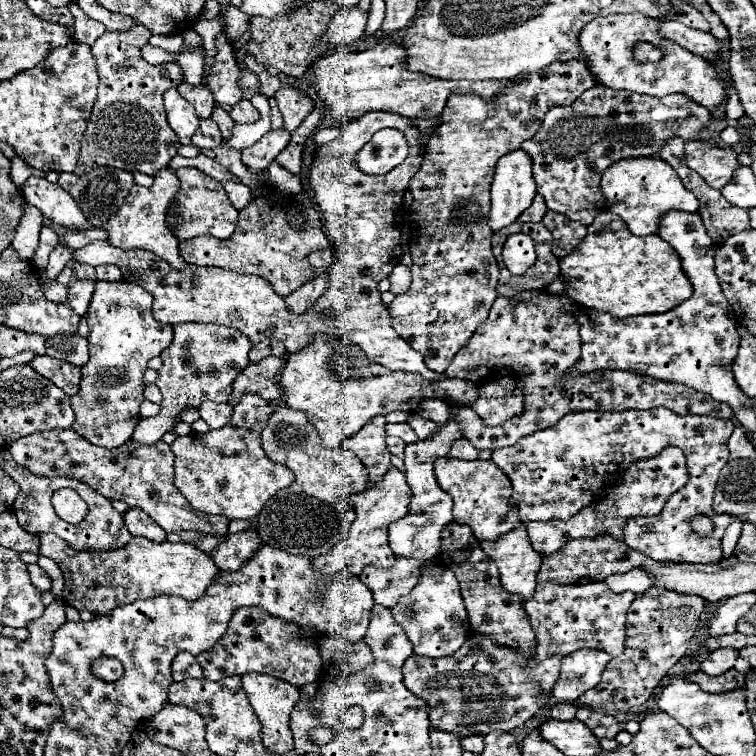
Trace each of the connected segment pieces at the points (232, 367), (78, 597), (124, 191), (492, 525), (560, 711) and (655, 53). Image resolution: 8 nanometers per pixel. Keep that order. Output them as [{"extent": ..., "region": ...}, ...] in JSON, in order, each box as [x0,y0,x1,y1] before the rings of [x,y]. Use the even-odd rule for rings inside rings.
[{"extent":[131,322,253,446],"region":[[[195,322],[175,326],[171,346],[161,352],[163,366],[157,378],[157,386],[163,394],[161,412],[151,418],[141,418],[135,426],[131,440],[145,446],[155,444],[163,438],[165,432],[175,428],[175,422],[183,410],[199,408],[199,404],[205,400],[229,402],[235,378],[245,370],[245,366],[249,366],[247,354],[251,346],[253,346],[251,340],[235,328],[215,324],[195,324]]]},{"extent":[41,534,219,614],"region":[[[41,534],[41,554],[55,560],[65,576],[63,600],[77,610],[91,610],[93,614],[111,614],[115,606],[131,604],[135,600],[153,598],[159,594],[181,596],[197,600],[213,584],[219,568],[211,554],[187,542],[155,544],[147,538],[133,538],[125,548],[105,552],[81,552],[71,548],[55,534]]]},{"extent":[57,166,133,226],"region":[[[97,166],[91,172],[77,176],[77,174],[61,174],[59,182],[57,182],[63,190],[67,190],[75,202],[79,204],[79,208],[83,210],[85,218],[93,224],[93,226],[101,226],[103,222],[107,222],[125,202],[133,182],[133,174],[127,170],[119,170],[119,168],[107,168],[107,166]]]},{"extent":[435,458,521,540],"region":[[[437,458],[435,476],[439,486],[453,498],[453,520],[471,526],[477,540],[497,540],[521,524],[517,506],[511,504],[511,482],[507,474],[483,460],[457,460],[457,458]]]},{"extent":[551,704,575,720],"region":[[[555,704],[551,706],[551,718],[555,720],[573,720],[575,718],[575,704]]]},{"extent":[633,42,665,62],"region":[[[639,42],[633,48],[633,56],[637,62],[657,62],[663,58],[663,54],[665,54],[663,48],[649,44],[649,42]]]}]

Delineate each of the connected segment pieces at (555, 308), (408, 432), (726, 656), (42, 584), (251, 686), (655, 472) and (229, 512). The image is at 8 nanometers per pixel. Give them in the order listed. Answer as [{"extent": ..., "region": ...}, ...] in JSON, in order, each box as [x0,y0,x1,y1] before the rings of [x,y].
[{"extent":[445,290,719,450],"region":[[[527,290],[517,296],[497,296],[489,318],[479,324],[479,328],[473,332],[469,342],[457,352],[453,358],[451,366],[445,370],[451,378],[465,378],[477,382],[477,378],[487,378],[487,368],[495,368],[499,364],[509,366],[525,384],[523,388],[523,412],[519,416],[509,418],[505,424],[499,424],[495,428],[485,426],[476,412],[469,406],[456,407],[456,421],[463,431],[463,438],[467,438],[477,450],[495,450],[503,446],[515,444],[519,438],[529,436],[531,432],[539,428],[549,428],[551,424],[557,424],[567,412],[577,412],[577,410],[623,410],[623,408],[637,408],[637,410],[647,410],[647,408],[657,408],[665,406],[677,414],[719,414],[719,404],[711,400],[711,396],[691,390],[689,386],[677,384],[677,382],[665,382],[665,380],[655,380],[645,374],[635,374],[627,370],[597,370],[597,372],[587,372],[575,378],[567,378],[569,370],[579,362],[581,358],[581,336],[579,336],[579,322],[577,322],[577,312],[575,312],[575,302],[567,296],[551,296],[543,290]]]},{"extent":[387,422,419,442],"region":[[[403,422],[403,424],[389,424],[387,426],[387,432],[389,432],[389,436],[399,436],[403,442],[417,442],[419,438],[417,438],[417,434],[413,432],[413,428],[409,428],[409,424],[407,422]]]},{"extent":[699,648,737,676],"region":[[[719,648],[719,650],[709,652],[699,666],[705,674],[719,676],[719,674],[727,672],[729,668],[733,668],[735,660],[737,660],[737,652],[733,648]]]},{"extent":[27,564,51,592],"region":[[[27,564],[27,570],[29,570],[29,576],[31,576],[31,582],[37,590],[45,592],[45,590],[51,590],[51,578],[45,570],[41,570],[37,564]]]},{"extent":[241,672,299,754],"region":[[[257,672],[245,673],[241,676],[243,689],[249,696],[251,706],[255,708],[261,724],[263,724],[263,744],[277,754],[289,752],[293,748],[291,740],[291,730],[289,730],[289,712],[293,710],[295,702],[299,700],[299,690],[291,684],[285,684],[283,680],[269,676],[269,674],[259,674]]]},{"extent":[525,446,689,556],"region":[[[665,446],[657,456],[631,462],[627,472],[623,472],[621,480],[609,490],[609,494],[595,500],[587,508],[581,508],[569,520],[527,522],[525,528],[527,528],[533,550],[539,552],[541,556],[551,556],[571,540],[597,538],[601,534],[609,534],[611,538],[623,542],[623,530],[627,526],[627,520],[637,518],[637,516],[657,516],[663,510],[667,498],[673,492],[677,492],[679,488],[683,488],[683,484],[687,484],[689,472],[687,472],[685,462],[687,462],[687,458],[681,448]]]},{"extent":[171,392,295,520],"region":[[[245,392],[225,428],[205,434],[191,432],[171,444],[175,454],[175,486],[193,508],[207,514],[221,514],[229,520],[251,520],[277,490],[287,488],[295,480],[295,474],[287,466],[269,460],[261,448],[261,432],[271,414],[271,402],[259,394]]]}]

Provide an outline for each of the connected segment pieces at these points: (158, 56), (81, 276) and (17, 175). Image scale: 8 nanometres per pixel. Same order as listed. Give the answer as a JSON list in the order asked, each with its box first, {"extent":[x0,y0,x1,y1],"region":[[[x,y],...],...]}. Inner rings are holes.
[{"extent":[143,44,179,64],"region":[[[149,44],[143,48],[143,58],[145,58],[149,64],[175,62],[177,56],[179,56],[179,52],[177,52],[177,54],[169,54],[169,52],[165,52],[165,50],[161,50],[161,48],[153,48],[153,46],[149,46]]]},{"extent":[69,262,97,282],"region":[[[69,262],[69,266],[75,270],[75,278],[77,278],[77,280],[91,280],[91,282],[97,280],[97,276],[95,276],[95,268],[93,268],[93,266],[77,264],[77,262]]]},{"extent":[11,156,45,190],"region":[[[19,156],[13,158],[13,160],[11,160],[11,180],[15,182],[15,186],[17,186],[19,190],[23,190],[25,180],[27,180],[29,176],[45,177],[45,172],[27,166]]]}]

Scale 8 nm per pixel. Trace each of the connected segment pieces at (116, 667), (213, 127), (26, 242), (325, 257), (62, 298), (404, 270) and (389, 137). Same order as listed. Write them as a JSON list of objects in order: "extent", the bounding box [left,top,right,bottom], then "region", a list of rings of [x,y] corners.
[{"extent":[93,658,123,682],"region":[[[99,658],[95,664],[93,664],[93,672],[95,676],[99,676],[101,680],[107,680],[107,682],[115,682],[123,676],[123,666],[119,664],[119,660],[115,658]]]},{"extent":[193,118,223,148],"region":[[[203,118],[199,122],[197,132],[193,134],[193,144],[199,148],[217,148],[221,144],[223,136],[219,132],[219,126],[211,118]]]},{"extent":[11,204,43,260],"region":[[[23,204],[23,218],[15,230],[15,238],[11,242],[11,246],[15,246],[15,250],[19,252],[19,256],[23,256],[23,260],[33,258],[33,252],[37,248],[39,242],[39,232],[43,228],[43,214],[31,206],[31,204]]]},{"extent":[307,248,335,268],"region":[[[331,248],[327,250],[317,250],[317,252],[311,252],[307,256],[309,264],[315,266],[315,268],[329,268],[333,262],[335,262],[335,252]]]},{"extent":[41,280,68,303],"region":[[[45,280],[45,282],[41,284],[41,288],[43,288],[45,297],[48,300],[55,303],[64,303],[67,301],[68,288],[61,286],[59,282],[49,282],[49,280]]]},{"extent":[389,264,411,294],"region":[[[397,264],[393,268],[393,272],[389,274],[389,282],[391,282],[391,292],[393,294],[405,292],[409,288],[409,284],[411,284],[411,272],[409,272],[409,268],[403,266],[403,264]]]},{"extent":[357,128,407,174],"region":[[[395,128],[379,130],[367,146],[359,150],[357,164],[367,174],[385,174],[407,158],[407,140]]]}]

